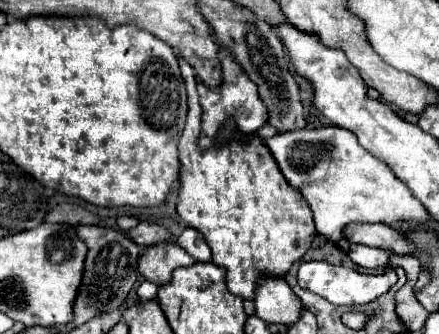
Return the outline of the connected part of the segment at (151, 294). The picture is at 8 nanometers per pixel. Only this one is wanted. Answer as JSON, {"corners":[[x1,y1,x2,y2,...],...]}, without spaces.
{"corners":[[142,281,136,289,140,301,150,301,150,299,156,299,156,291,158,291,158,285,150,283,150,281]]}

